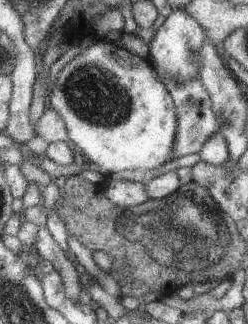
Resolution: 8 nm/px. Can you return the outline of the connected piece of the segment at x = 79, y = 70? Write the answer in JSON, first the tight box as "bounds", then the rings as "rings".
{"bounds":[46,38,176,174],"rings":[[[97,38],[93,46],[64,64],[46,96],[46,106],[58,112],[69,141],[80,149],[81,155],[109,174],[123,170],[154,170],[171,160],[172,140],[176,134],[172,97],[146,58],[130,54],[116,43]]]}

